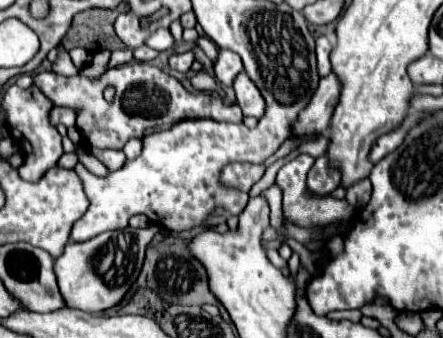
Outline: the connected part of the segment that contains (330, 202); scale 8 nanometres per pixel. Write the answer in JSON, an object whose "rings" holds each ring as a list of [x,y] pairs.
{"rings":[[[300,153],[300,155],[288,159],[280,167],[278,177],[276,177],[276,185],[284,193],[284,217],[298,227],[324,227],[324,225],[330,225],[332,221],[336,223],[336,221],[352,219],[354,207],[346,199],[340,201],[340,199],[334,199],[334,197],[312,197],[310,195],[308,185],[306,185],[306,175],[308,175],[312,165],[314,165],[314,157]]]}

